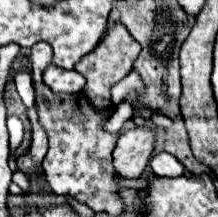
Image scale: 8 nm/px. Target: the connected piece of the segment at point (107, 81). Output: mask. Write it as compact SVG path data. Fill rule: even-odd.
M117 24L101 42L95 50L91 50L89 54L85 54L77 64L75 70L79 74L85 76L87 84L83 88L83 94L89 98L89 102L93 104L95 110L103 110L103 108L113 108L111 102L111 86L117 84L121 78L125 78L131 72L131 64L135 60L139 52L139 44L135 44L135 40L131 40L131 34L127 30L121 28L121 24Z

